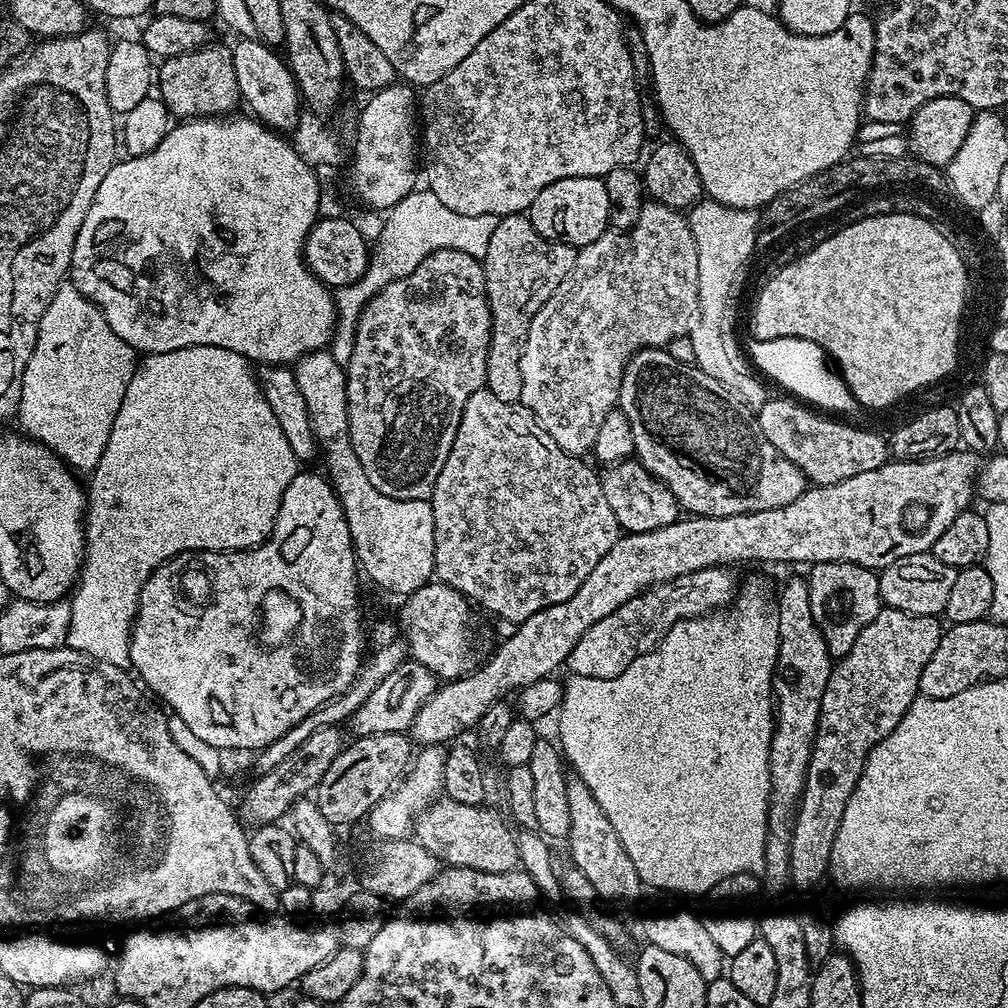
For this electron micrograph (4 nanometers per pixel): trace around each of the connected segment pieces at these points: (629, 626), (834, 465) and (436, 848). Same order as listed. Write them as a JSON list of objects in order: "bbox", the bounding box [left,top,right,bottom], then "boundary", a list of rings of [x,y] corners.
[{"bbox":[567,566,737,678],"boundary":[[[724,566],[703,568],[689,576],[680,576],[665,584],[638,593],[630,602],[618,606],[614,614],[606,614],[602,622],[594,622],[578,646],[570,650],[567,671],[573,676],[586,678],[614,678],[642,654],[659,644],[660,639],[680,620],[692,620],[696,616],[707,616],[710,612],[723,610],[731,605],[737,595],[736,580]]]},{"bbox":[758,398,890,486],"boundary":[[[792,398],[784,399],[788,400],[765,399],[759,405],[758,419],[762,434],[766,434],[770,446],[790,458],[790,462],[802,470],[805,481],[816,486],[837,484],[846,482],[846,478],[854,478],[854,474],[866,474],[866,470],[878,470],[883,464],[889,463],[890,444],[885,437],[883,440],[878,433],[868,428],[843,424],[840,421],[843,419],[821,414],[807,403]]]},{"bbox":[413,796,520,873],"boundary":[[[442,796],[420,812],[413,823],[413,835],[447,867],[483,870],[486,873],[515,871],[520,860],[515,833],[502,814],[501,817],[488,807],[486,804],[468,806]]]}]

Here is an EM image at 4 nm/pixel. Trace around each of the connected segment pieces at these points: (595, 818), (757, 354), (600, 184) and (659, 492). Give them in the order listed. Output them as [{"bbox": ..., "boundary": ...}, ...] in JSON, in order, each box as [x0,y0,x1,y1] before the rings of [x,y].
[{"bbox":[566,778,642,900],"boundary":[[[579,778],[568,780],[566,786],[567,805],[570,808],[570,824],[566,843],[572,851],[571,863],[586,876],[593,887],[595,895],[604,900],[632,900],[642,889],[642,881],[638,870],[634,870],[634,862],[630,862],[630,854],[626,854],[626,846],[614,834],[614,826],[610,826],[610,818],[602,814],[602,806],[594,802],[594,794]]]},{"bbox":[747,336,857,414],"boundary":[[[783,336],[777,340],[753,339],[751,343],[752,345],[748,348],[749,353],[747,352],[750,360],[750,355],[752,355],[753,361],[751,360],[751,363],[765,377],[768,375],[774,383],[781,384],[788,391],[785,393],[791,394],[793,397],[799,398],[828,414],[857,411],[856,399],[848,385],[844,383],[844,377],[830,363],[824,349],[819,348],[814,342]]]},{"bbox":[526,176,610,250],"boundary":[[[599,176],[562,178],[538,190],[538,198],[534,198],[526,214],[542,238],[569,244],[579,250],[609,231],[610,198],[606,194],[604,181]]]},{"bbox":[600,458,682,533],"boundary":[[[629,458],[620,463],[613,463],[603,470],[605,472],[600,476],[602,494],[606,494],[606,502],[612,504],[614,518],[618,518],[625,533],[653,532],[681,519],[682,509],[672,491],[658,477],[652,476],[639,459]]]}]

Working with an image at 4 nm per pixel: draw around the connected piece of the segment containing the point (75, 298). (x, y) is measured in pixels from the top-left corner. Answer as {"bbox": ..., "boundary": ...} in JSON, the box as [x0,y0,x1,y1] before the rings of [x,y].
{"bbox":[18,282,137,474],"boundary":[[[71,282],[61,284],[54,298],[50,298],[46,314],[42,314],[34,354],[30,354],[26,374],[22,374],[18,421],[25,429],[21,429],[31,439],[46,445],[69,468],[77,473],[91,474],[98,466],[98,458],[102,458],[102,450],[106,450],[114,418],[118,418],[118,406],[122,406],[122,394],[126,394],[126,386],[130,386],[130,378],[134,378],[137,363],[136,349],[110,330],[110,322],[106,322],[103,310],[87,300]]]}

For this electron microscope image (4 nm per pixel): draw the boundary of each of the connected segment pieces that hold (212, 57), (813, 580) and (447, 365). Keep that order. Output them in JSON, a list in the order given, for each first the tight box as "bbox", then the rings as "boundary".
[{"bbox":[158,42,242,118],"boundary":[[[209,42],[203,48],[178,54],[163,61],[158,68],[159,99],[163,100],[169,113],[176,118],[223,117],[231,113],[242,97],[238,90],[238,78],[234,78],[231,47]]]},{"bbox":[807,561,884,659],"boundary":[[[840,561],[813,564],[809,572],[807,581],[815,624],[822,630],[829,655],[840,659],[850,652],[858,634],[884,606],[880,598],[879,575],[873,569]]]},{"bbox":[346,250,492,500],"boundary":[[[438,250],[431,252],[414,270],[414,274],[391,280],[387,286],[375,292],[368,303],[360,310],[356,320],[354,346],[347,353],[346,359],[346,398],[348,399],[348,441],[354,446],[354,454],[358,454],[358,462],[362,462],[362,470],[366,470],[366,478],[374,490],[386,494],[390,498],[403,500],[428,500],[434,490],[434,482],[438,482],[438,474],[442,474],[442,466],[446,466],[446,458],[450,458],[450,446],[454,446],[454,438],[458,434],[458,424],[462,422],[462,410],[466,410],[466,402],[470,402],[470,394],[485,387],[486,358],[490,346],[490,326],[492,315],[486,298],[484,285],[484,265],[479,259],[462,250]]]}]

